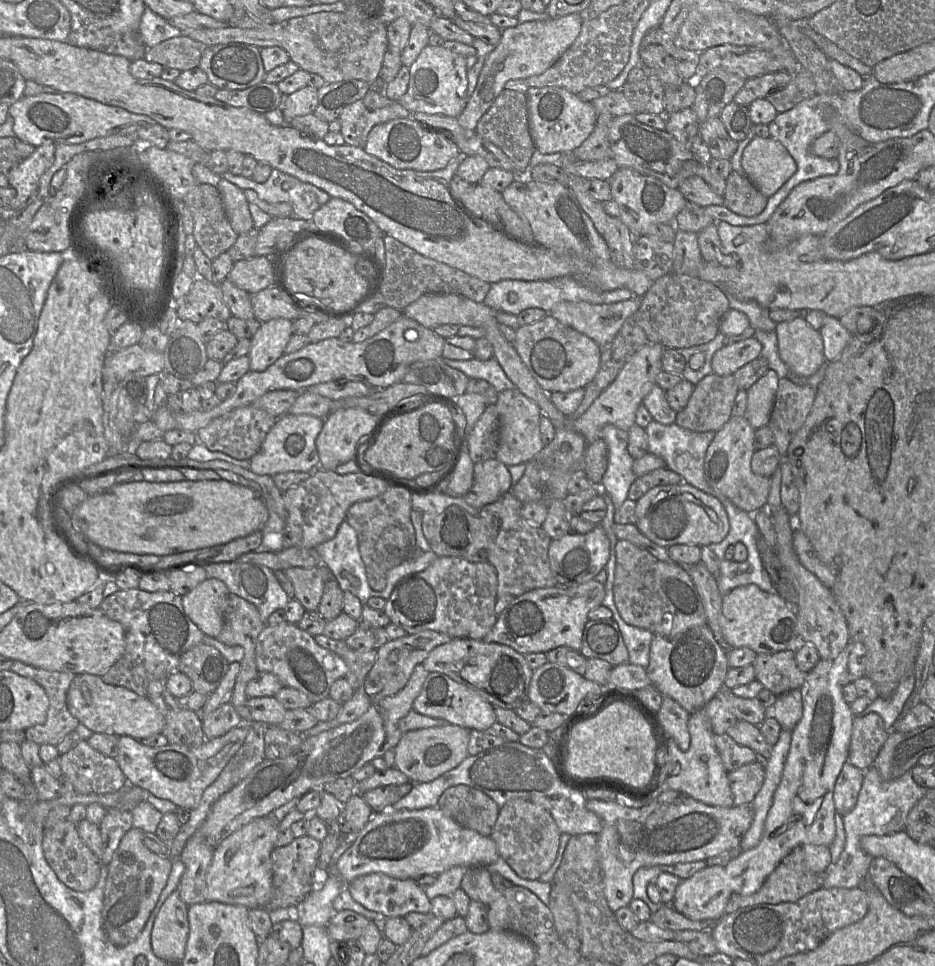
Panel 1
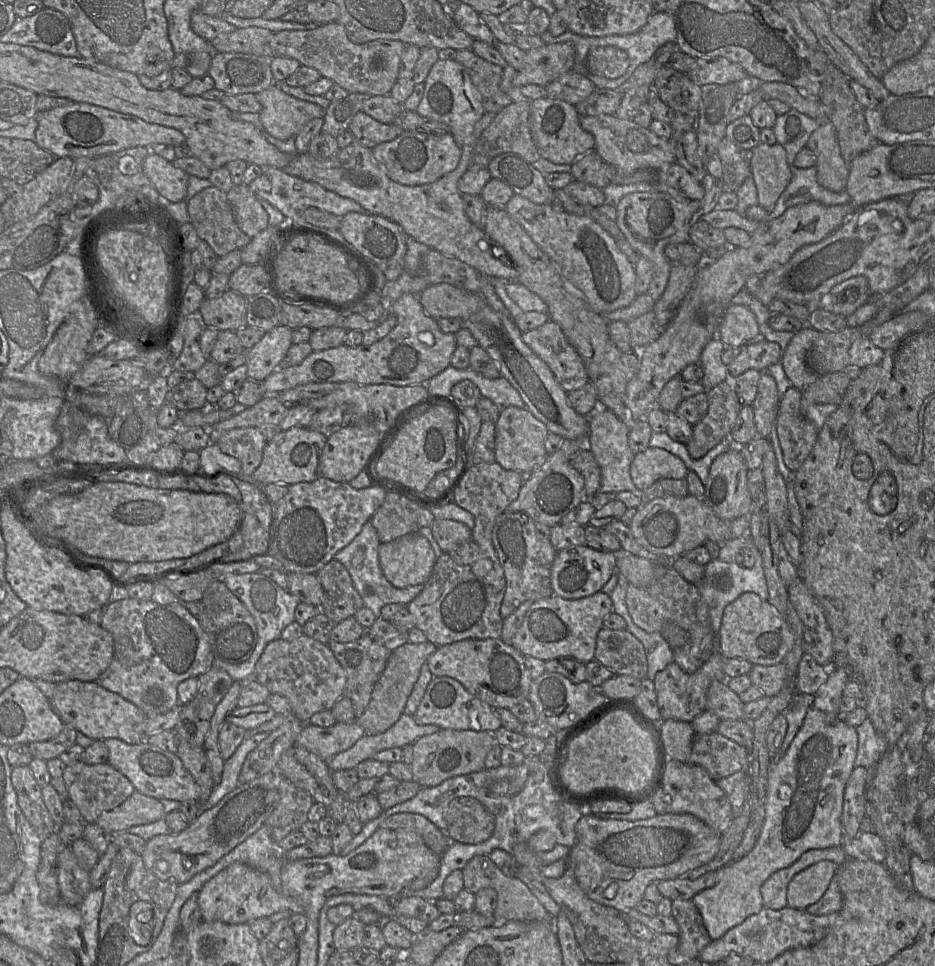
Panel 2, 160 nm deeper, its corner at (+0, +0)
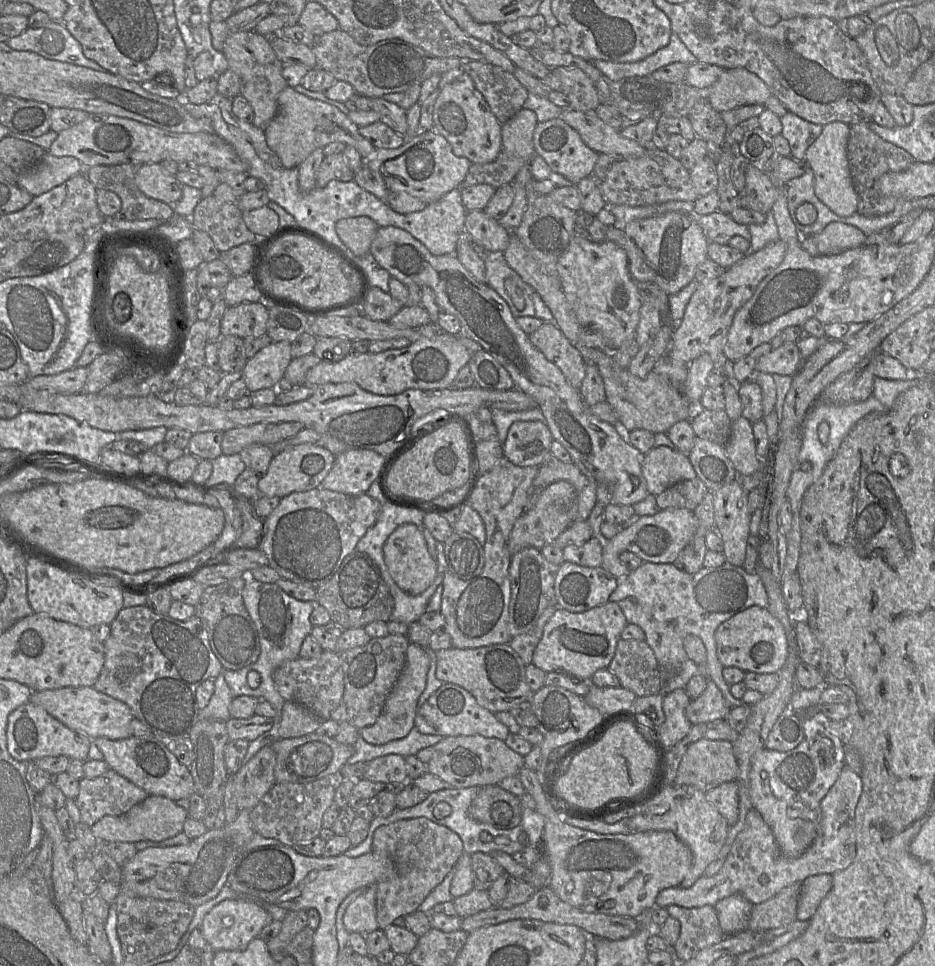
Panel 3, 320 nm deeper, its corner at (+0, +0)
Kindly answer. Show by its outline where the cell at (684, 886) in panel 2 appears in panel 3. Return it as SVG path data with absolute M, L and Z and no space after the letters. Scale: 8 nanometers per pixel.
M846 765L820 802L821 817L813 842L795 858L787 857L781 852L769 825L757 810L750 810L722 868L711 877L702 875L689 888L678 886L663 889L657 895L656 905L662 908L670 905L684 908L705 905L714 907L718 901L733 894L740 894L753 905L757 905L774 897L783 888L796 882L801 883L809 876L833 875L846 869L856 857L855 812L862 790L860 775Z

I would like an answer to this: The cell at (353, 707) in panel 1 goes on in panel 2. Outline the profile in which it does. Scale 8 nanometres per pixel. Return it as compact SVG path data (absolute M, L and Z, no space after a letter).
M357 721L336 722L330 727L318 727L307 723L294 747L304 747L327 762L337 754L350 749L365 734L365 730Z

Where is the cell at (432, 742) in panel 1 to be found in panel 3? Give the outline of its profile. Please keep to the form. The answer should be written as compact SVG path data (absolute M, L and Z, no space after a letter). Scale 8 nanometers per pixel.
M481 735L443 737L433 746L434 751L427 763L428 772L439 777L453 788L497 785L509 776L518 776L525 766L524 757L497 738Z

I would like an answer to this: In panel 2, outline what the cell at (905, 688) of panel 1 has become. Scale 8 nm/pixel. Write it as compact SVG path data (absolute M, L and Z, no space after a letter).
M869 718L856 727L856 731L858 735L858 747L854 768L864 767L869 771L888 750L888 743L876 732Z

